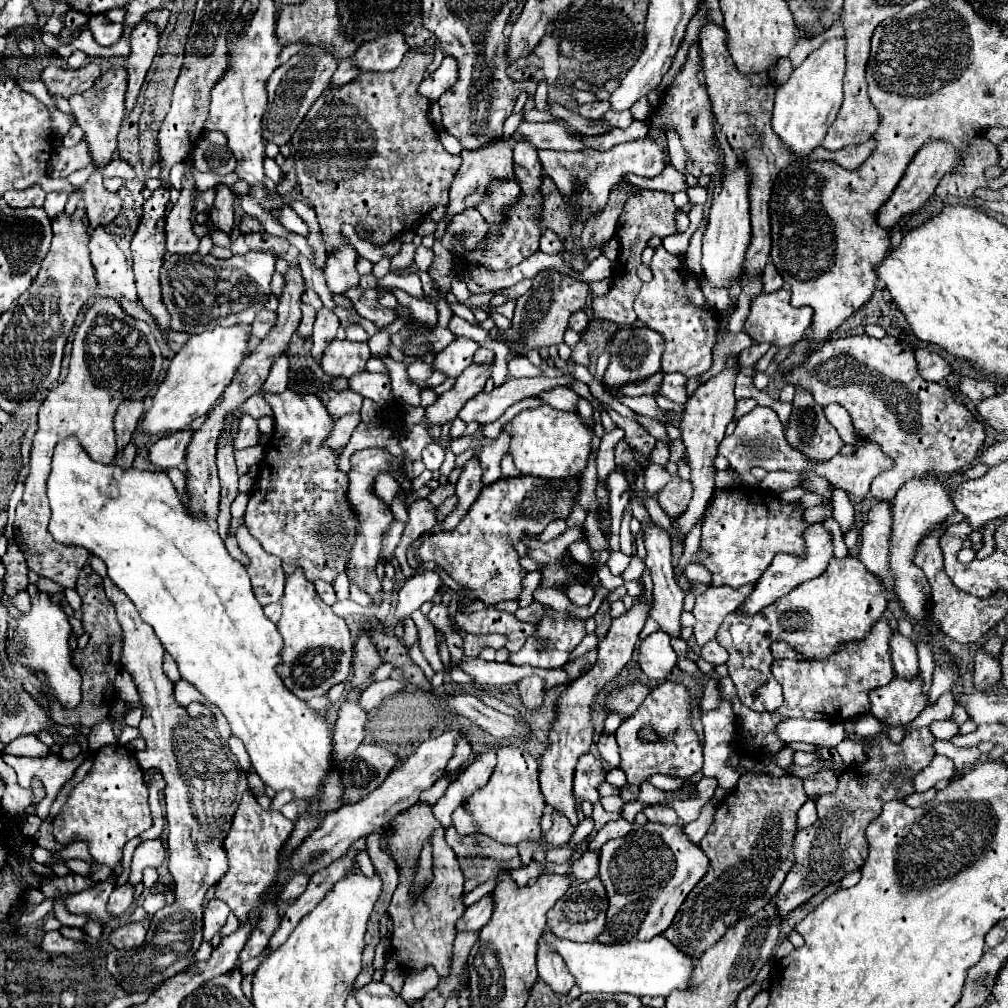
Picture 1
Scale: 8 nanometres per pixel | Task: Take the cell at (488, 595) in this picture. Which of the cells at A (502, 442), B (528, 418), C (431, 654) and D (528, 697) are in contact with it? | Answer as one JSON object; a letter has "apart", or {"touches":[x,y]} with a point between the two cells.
{"A":{"touches":[493,482]},"B":{"touches":[550,477]},"C":"apart","D":"apart"}

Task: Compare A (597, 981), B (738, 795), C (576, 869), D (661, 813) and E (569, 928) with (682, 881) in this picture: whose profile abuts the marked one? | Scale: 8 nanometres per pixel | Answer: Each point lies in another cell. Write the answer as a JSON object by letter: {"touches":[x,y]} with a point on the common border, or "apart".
{"A":{"touches":[628,941]},"B":{"touches":[693,886]},"C":{"touches":[598,864]},"D":{"touches":[666,823]},"E":{"touches":[606,909]}}

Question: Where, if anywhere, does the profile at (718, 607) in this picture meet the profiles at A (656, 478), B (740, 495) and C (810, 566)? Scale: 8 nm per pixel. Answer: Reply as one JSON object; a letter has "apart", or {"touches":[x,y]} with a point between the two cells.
{"A":"apart","B":{"touches":[731,586]},"C":{"touches":[748,595]}}

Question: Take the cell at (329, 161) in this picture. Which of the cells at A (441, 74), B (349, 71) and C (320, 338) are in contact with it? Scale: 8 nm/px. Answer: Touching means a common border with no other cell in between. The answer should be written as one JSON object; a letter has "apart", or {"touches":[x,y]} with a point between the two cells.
{"A":{"touches":[419,92]},"B":{"touches":[344,84]},"C":"apart"}

